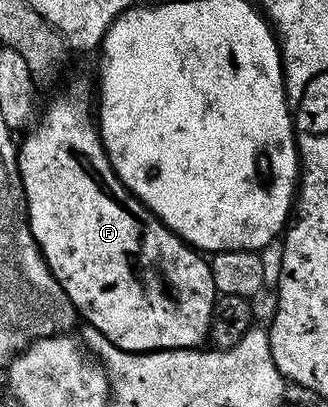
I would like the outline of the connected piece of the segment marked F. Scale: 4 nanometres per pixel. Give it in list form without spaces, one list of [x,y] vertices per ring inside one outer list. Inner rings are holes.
[[[88,73],[78,74],[65,87],[60,101],[49,103],[44,118],[42,118],[43,113],[39,118],[40,126],[36,130],[33,128],[27,134],[29,137],[25,139],[24,146],[19,146],[19,169],[27,201],[28,226],[31,227],[34,239],[40,245],[40,254],[44,257],[44,262],[50,267],[54,279],[60,284],[73,307],[76,308],[77,314],[83,320],[85,317],[89,321],[87,324],[91,328],[97,329],[114,347],[127,353],[162,353],[166,349],[200,349],[203,341],[207,342],[212,332],[212,312],[218,300],[212,266],[197,250],[190,245],[185,245],[179,239],[168,239],[165,245],[156,245],[149,253],[144,250],[144,221],[140,217],[147,218],[149,216],[148,208],[116,178],[116,172],[112,169],[108,153],[104,149],[104,139],[100,135],[98,117],[94,112],[97,101],[98,85],[93,74],[92,77]]]

